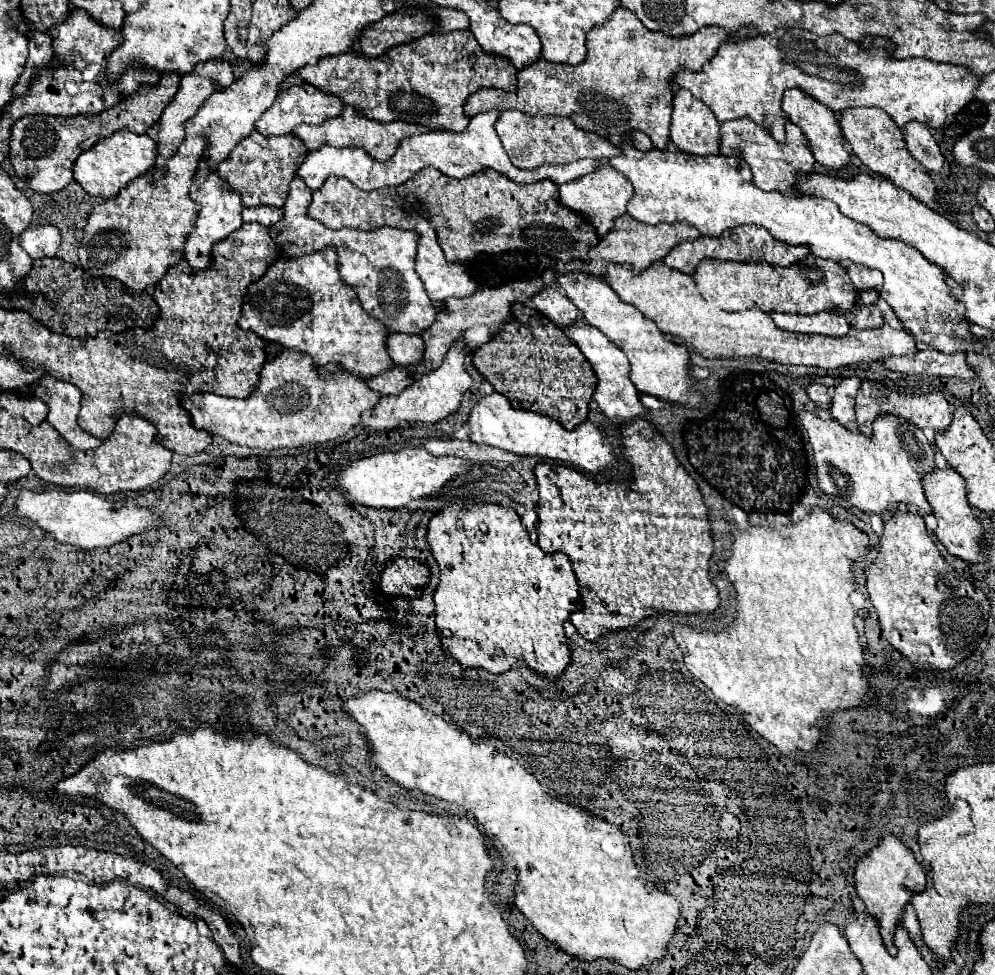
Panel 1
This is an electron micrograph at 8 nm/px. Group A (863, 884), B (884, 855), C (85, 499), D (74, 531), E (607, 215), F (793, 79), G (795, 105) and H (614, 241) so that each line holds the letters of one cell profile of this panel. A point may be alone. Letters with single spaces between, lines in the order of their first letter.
A B
C D
E
F
G
H

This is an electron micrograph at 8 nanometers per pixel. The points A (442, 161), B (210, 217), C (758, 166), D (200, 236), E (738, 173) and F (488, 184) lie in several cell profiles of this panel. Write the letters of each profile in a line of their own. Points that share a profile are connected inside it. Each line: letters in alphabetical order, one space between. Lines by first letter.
A
B D
C
E
F

